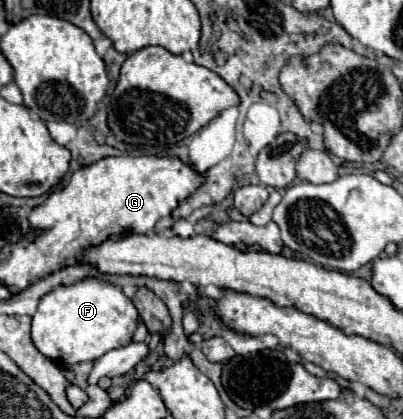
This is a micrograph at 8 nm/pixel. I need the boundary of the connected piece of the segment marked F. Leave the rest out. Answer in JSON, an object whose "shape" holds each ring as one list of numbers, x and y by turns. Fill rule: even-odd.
{"shape":[[85,279,75,285,63,285,41,297,31,321,31,339,39,353,57,365,95,361,109,349,125,347,139,325,137,309,121,289,97,279]]}

